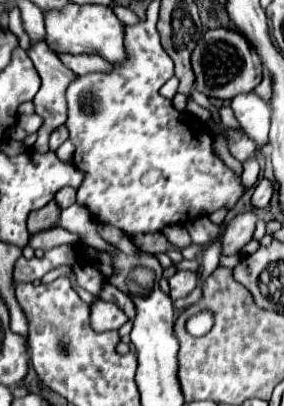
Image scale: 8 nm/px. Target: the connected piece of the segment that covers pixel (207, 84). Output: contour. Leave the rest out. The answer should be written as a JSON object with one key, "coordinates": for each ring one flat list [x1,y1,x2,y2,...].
{"coordinates":[[230,27,206,31,192,51,192,69,196,75,196,89,206,97,232,99,240,93,250,93,262,81,262,63,246,37]]}

